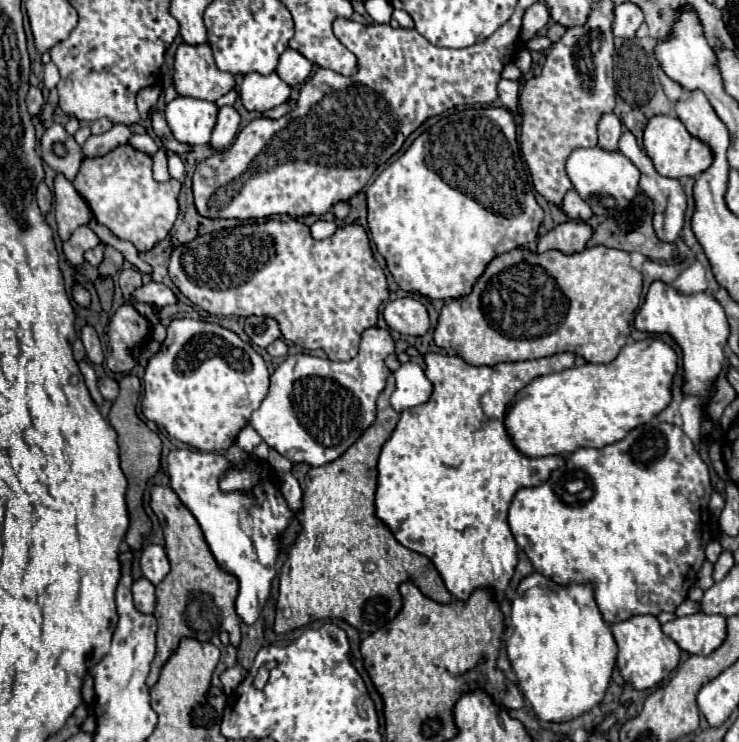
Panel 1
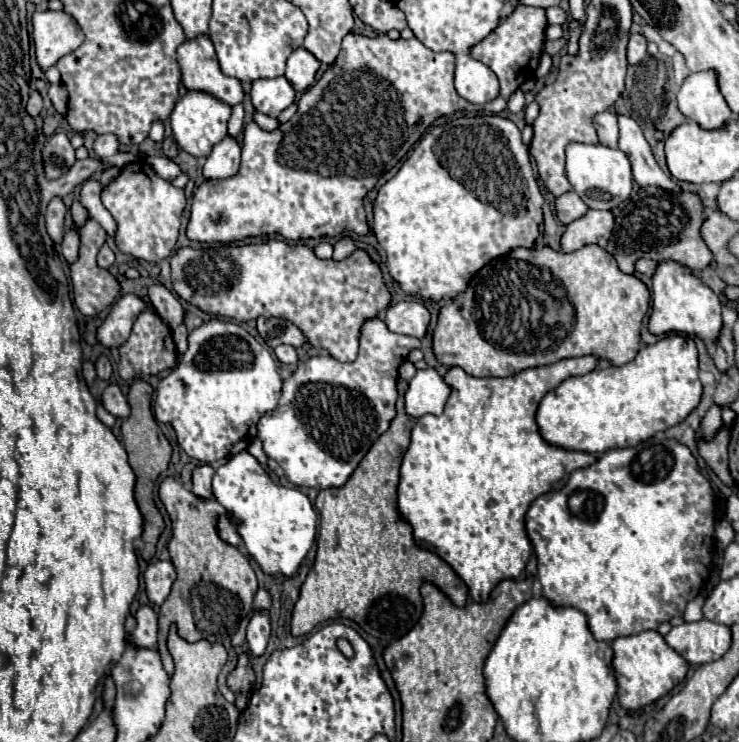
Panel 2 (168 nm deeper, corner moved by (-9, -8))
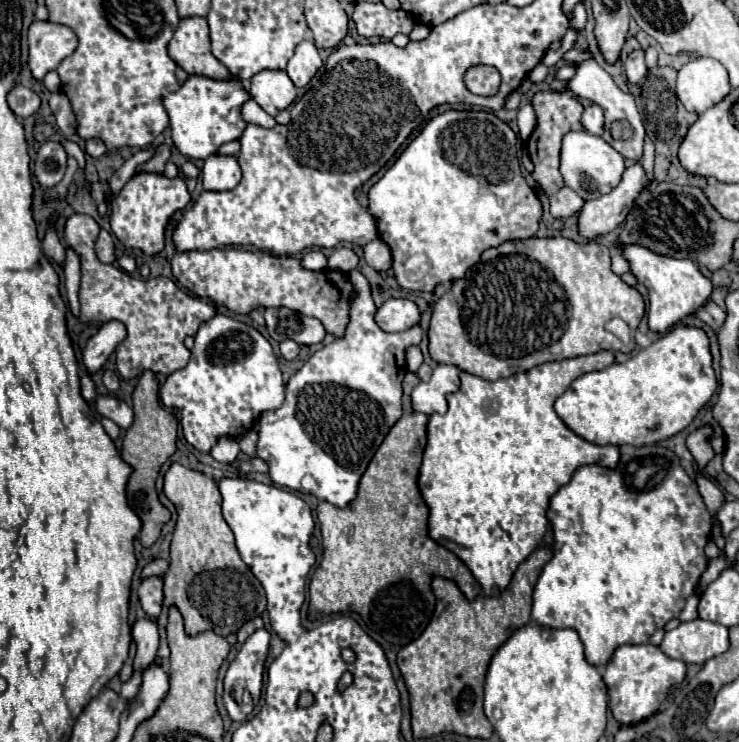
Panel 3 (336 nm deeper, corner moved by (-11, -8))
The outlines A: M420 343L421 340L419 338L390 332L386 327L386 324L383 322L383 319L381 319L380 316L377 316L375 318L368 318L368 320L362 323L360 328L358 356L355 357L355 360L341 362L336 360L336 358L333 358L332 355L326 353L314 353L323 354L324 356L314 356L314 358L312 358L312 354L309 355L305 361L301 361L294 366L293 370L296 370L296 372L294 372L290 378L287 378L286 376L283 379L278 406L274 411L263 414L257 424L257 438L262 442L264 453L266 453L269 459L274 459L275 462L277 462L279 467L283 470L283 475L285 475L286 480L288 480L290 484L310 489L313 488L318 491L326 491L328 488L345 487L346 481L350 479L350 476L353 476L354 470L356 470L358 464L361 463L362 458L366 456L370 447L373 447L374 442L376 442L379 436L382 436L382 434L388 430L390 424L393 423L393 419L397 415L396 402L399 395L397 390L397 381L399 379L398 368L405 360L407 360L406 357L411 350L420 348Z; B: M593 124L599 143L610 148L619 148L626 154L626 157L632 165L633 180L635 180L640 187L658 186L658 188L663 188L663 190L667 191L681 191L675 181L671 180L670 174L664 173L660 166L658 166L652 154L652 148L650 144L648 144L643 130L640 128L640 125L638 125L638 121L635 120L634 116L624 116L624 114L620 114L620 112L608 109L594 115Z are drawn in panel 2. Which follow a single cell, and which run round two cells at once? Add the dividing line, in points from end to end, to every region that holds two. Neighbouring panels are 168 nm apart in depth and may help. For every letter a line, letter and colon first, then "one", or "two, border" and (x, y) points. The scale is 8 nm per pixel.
A: one
B: two, border (615, 112), (614, 118), (618, 129), (617, 147)

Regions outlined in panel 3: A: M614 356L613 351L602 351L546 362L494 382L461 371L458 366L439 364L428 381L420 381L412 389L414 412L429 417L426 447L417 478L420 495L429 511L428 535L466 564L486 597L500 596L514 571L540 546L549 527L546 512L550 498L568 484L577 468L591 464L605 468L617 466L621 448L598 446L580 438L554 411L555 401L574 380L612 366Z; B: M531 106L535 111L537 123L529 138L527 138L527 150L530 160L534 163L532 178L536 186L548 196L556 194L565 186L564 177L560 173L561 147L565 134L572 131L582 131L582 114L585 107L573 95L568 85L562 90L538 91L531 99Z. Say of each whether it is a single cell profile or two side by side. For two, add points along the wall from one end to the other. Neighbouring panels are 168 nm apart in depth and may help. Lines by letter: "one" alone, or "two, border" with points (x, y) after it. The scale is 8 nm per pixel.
A: two, border (461, 371), (459, 387), (446, 397), (447, 410), (442, 414), (434, 412), (429, 417)
B: one

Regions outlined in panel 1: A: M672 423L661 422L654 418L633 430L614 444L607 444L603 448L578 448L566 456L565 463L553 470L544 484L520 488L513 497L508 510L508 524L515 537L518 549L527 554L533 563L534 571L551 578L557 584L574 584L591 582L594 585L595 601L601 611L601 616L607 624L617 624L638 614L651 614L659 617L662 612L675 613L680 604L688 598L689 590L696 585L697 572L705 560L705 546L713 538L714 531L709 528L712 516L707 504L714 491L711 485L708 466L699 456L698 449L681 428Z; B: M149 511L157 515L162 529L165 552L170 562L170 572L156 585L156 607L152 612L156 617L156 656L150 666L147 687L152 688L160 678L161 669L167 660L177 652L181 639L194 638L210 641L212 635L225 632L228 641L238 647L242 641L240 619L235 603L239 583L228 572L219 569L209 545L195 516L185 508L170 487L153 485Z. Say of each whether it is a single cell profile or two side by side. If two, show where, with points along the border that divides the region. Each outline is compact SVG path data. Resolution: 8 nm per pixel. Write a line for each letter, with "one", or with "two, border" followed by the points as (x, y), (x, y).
A: one
B: one

